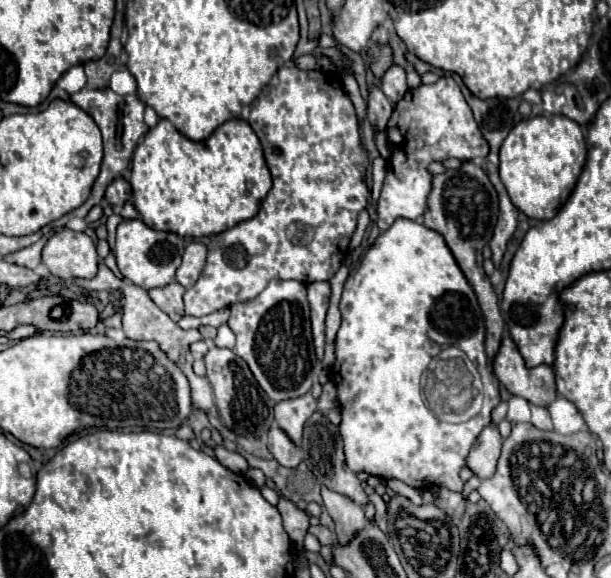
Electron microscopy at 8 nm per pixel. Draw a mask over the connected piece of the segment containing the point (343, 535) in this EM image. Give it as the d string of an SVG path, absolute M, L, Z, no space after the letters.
M322 486L322 500L324 500L328 514L332 516L336 524L336 538L340 544L346 544L350 536L354 536L358 530L366 526L368 520L364 516L364 508L352 502L348 496Z

